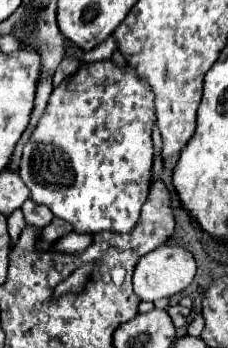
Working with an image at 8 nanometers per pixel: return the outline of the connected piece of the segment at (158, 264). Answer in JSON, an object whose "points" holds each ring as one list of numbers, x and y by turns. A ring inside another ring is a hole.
{"points":[[162,244,138,260,132,278,134,292,140,296,140,300,150,300,150,302,158,298,170,298,182,292,192,282,194,274,196,274,196,262,186,248,178,244]]}

